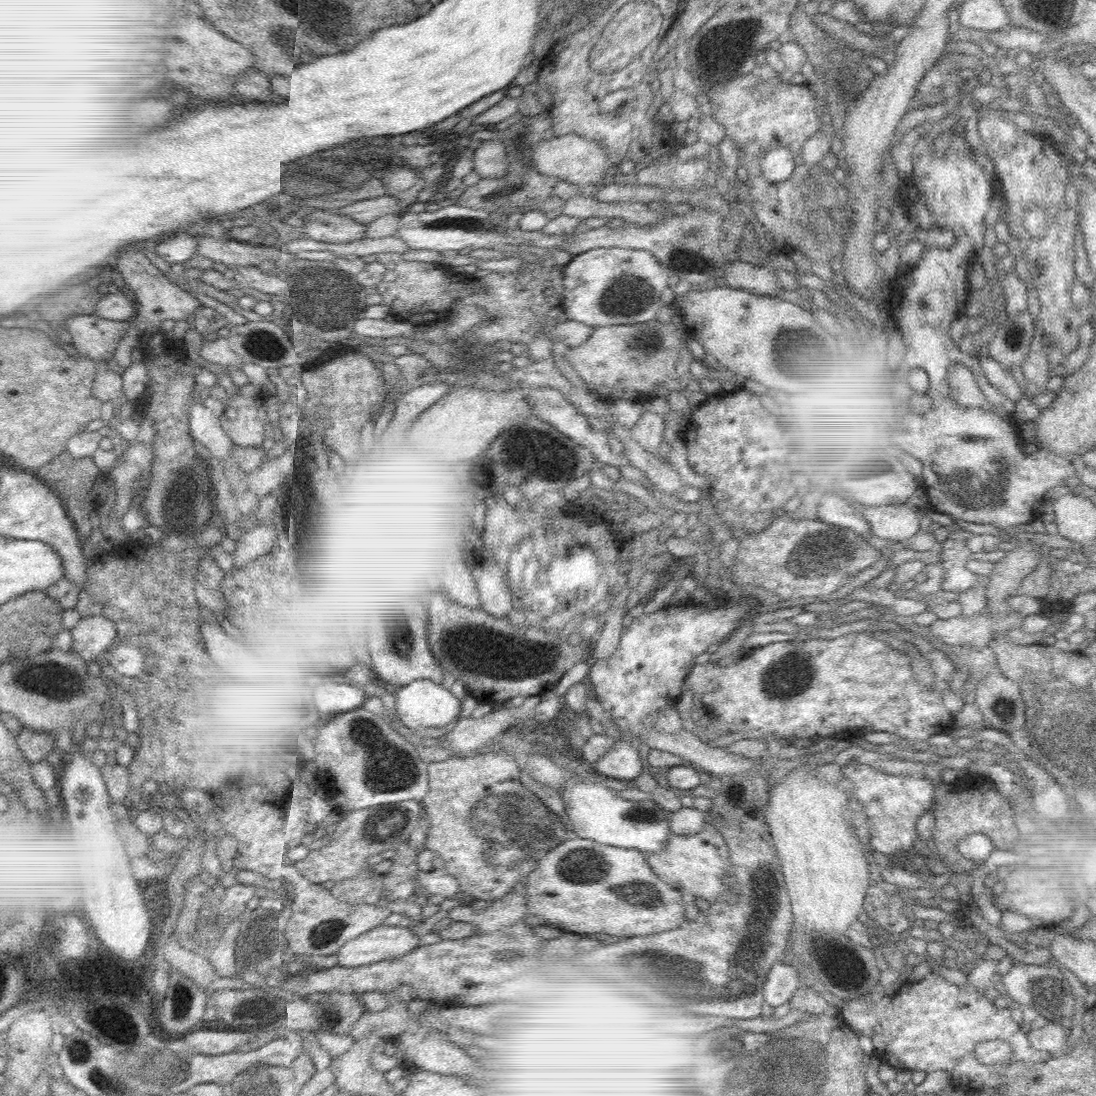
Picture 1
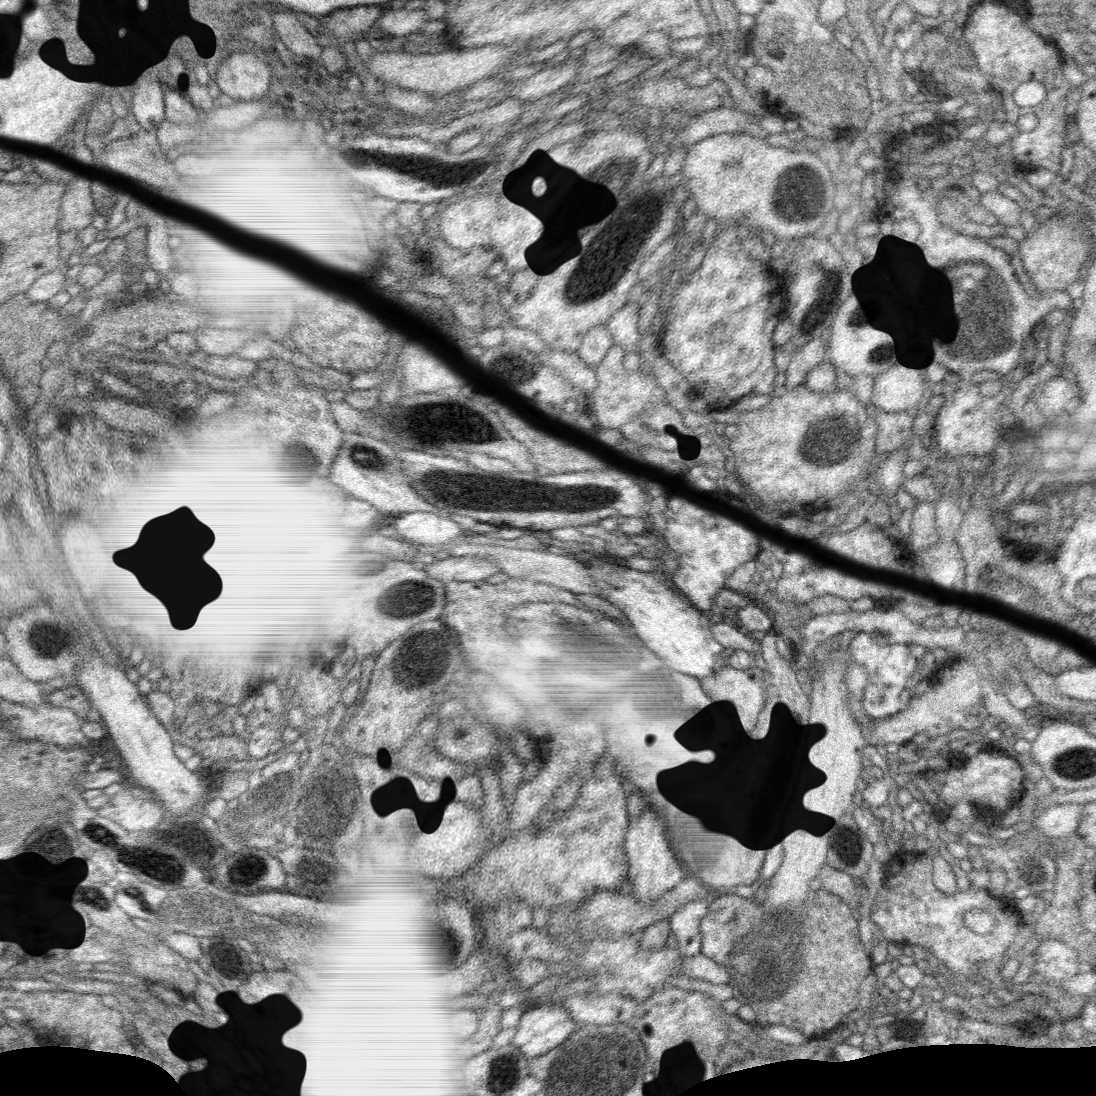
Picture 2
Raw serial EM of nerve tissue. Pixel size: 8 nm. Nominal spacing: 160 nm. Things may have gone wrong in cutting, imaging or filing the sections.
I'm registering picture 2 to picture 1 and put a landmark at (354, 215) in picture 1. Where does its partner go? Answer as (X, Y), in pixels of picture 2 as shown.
(284, 124)

